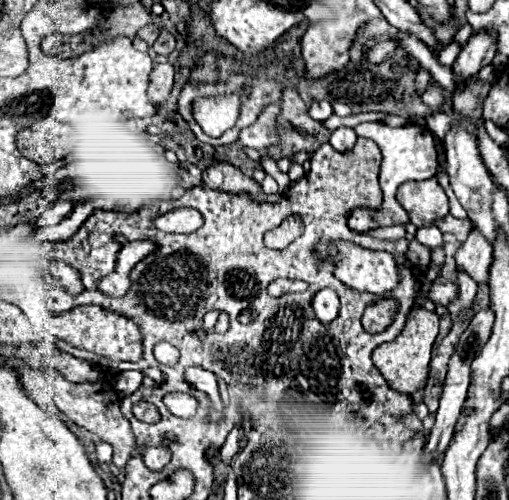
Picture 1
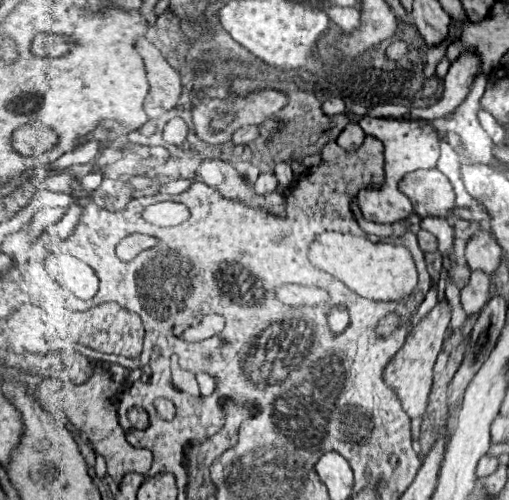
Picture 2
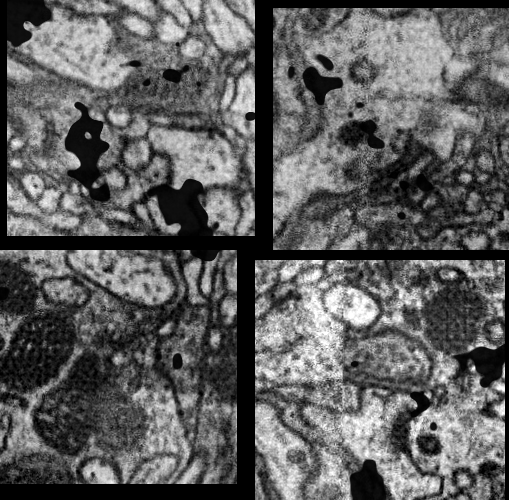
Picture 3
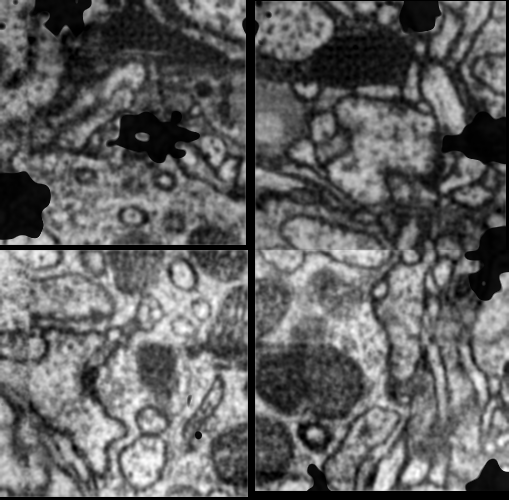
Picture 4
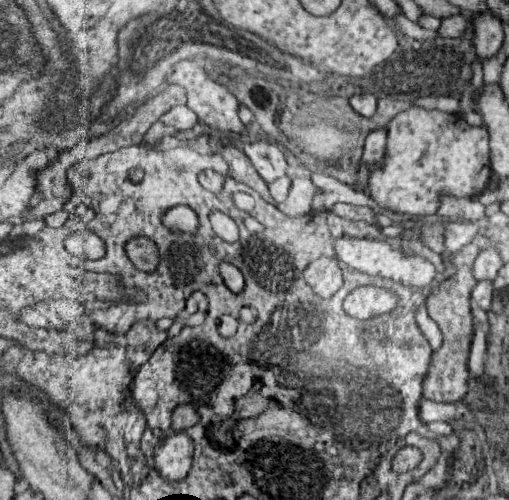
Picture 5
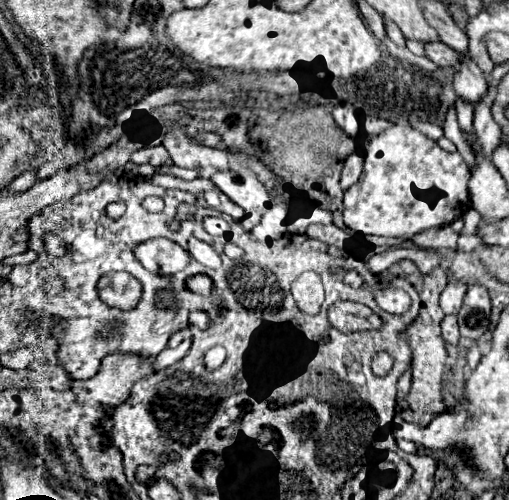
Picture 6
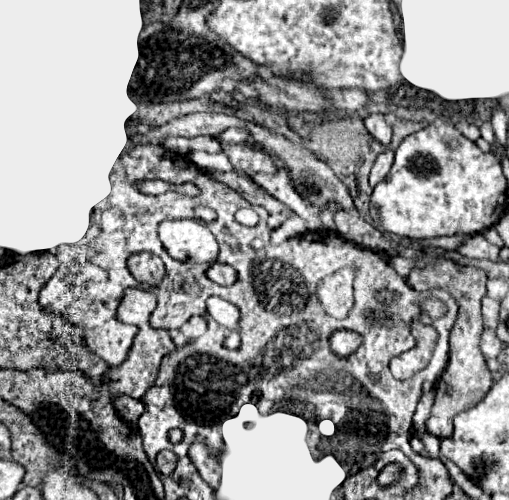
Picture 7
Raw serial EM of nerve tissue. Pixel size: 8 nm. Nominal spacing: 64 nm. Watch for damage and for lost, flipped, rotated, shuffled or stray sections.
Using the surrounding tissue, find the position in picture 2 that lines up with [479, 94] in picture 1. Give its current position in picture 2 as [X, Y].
[474, 94]

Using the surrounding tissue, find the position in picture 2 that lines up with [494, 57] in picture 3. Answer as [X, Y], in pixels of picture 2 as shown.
[198, 36]

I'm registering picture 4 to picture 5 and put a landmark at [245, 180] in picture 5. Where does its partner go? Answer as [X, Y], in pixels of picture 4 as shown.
[194, 173]

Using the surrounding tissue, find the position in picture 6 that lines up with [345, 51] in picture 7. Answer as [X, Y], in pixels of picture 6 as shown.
[312, 32]

